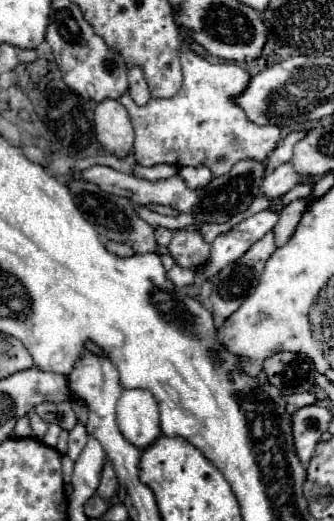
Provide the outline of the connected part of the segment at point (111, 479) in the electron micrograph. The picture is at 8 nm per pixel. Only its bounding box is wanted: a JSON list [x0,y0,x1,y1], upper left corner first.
[98,461,118,499]

